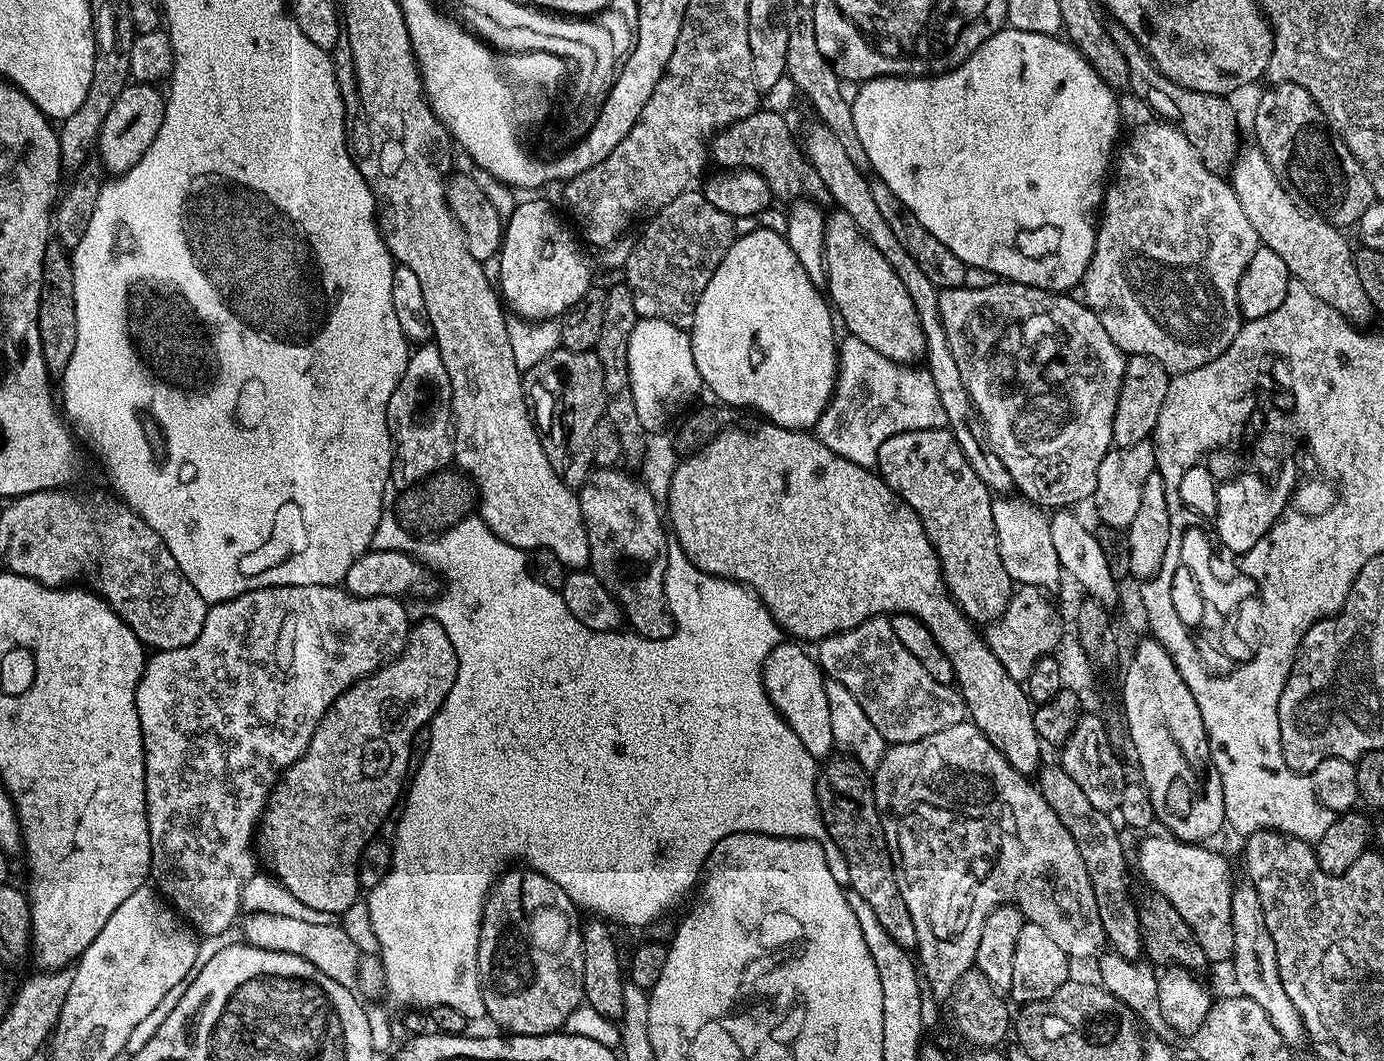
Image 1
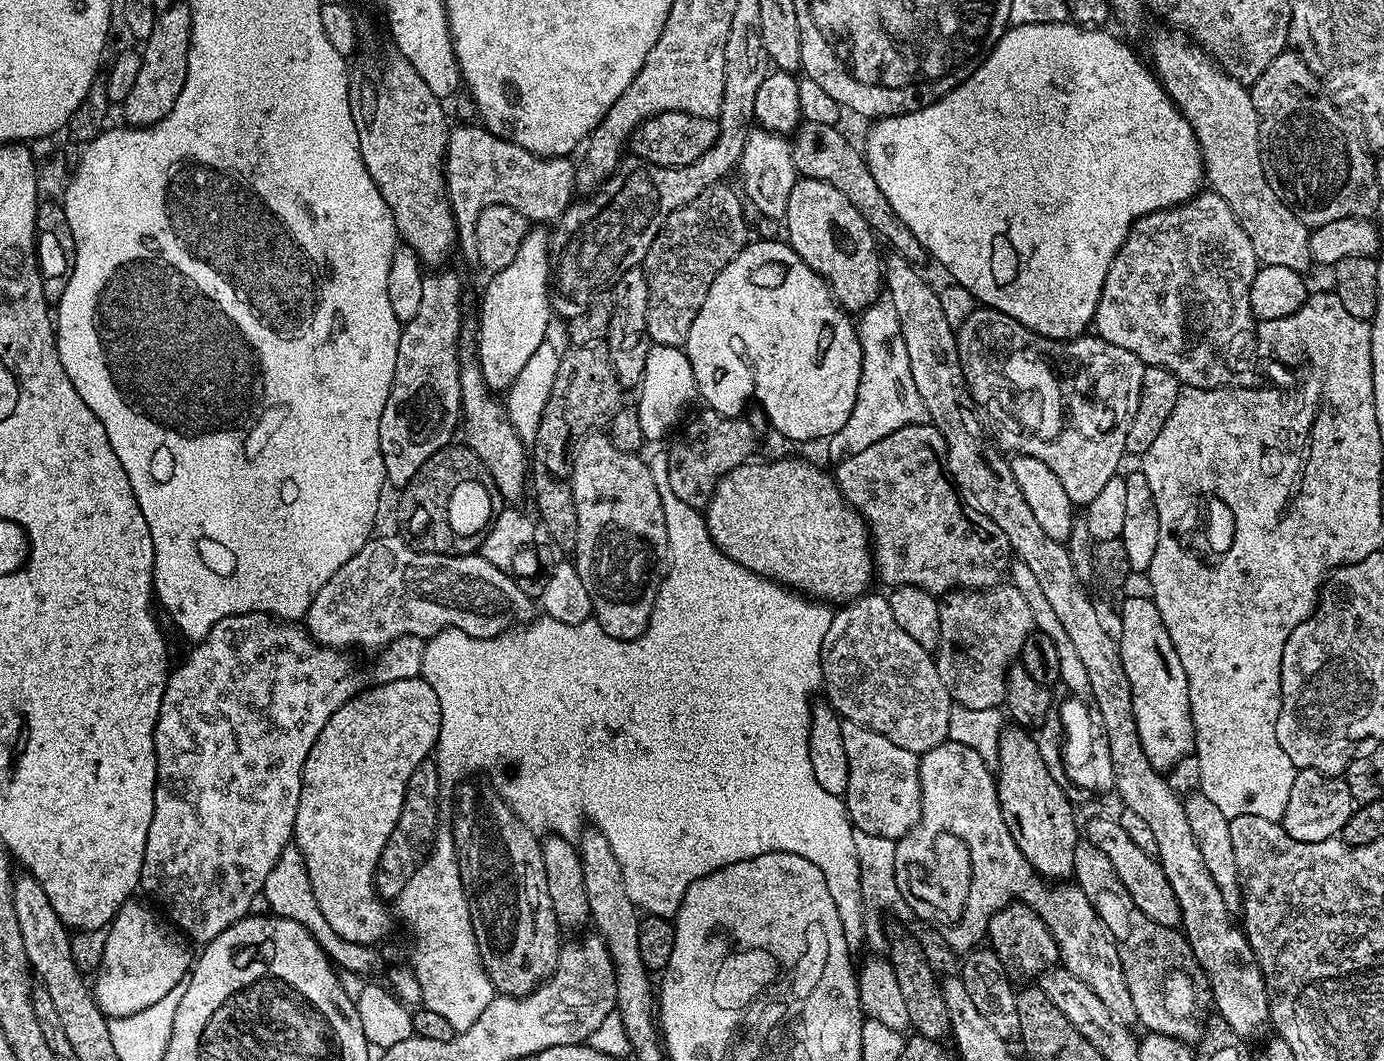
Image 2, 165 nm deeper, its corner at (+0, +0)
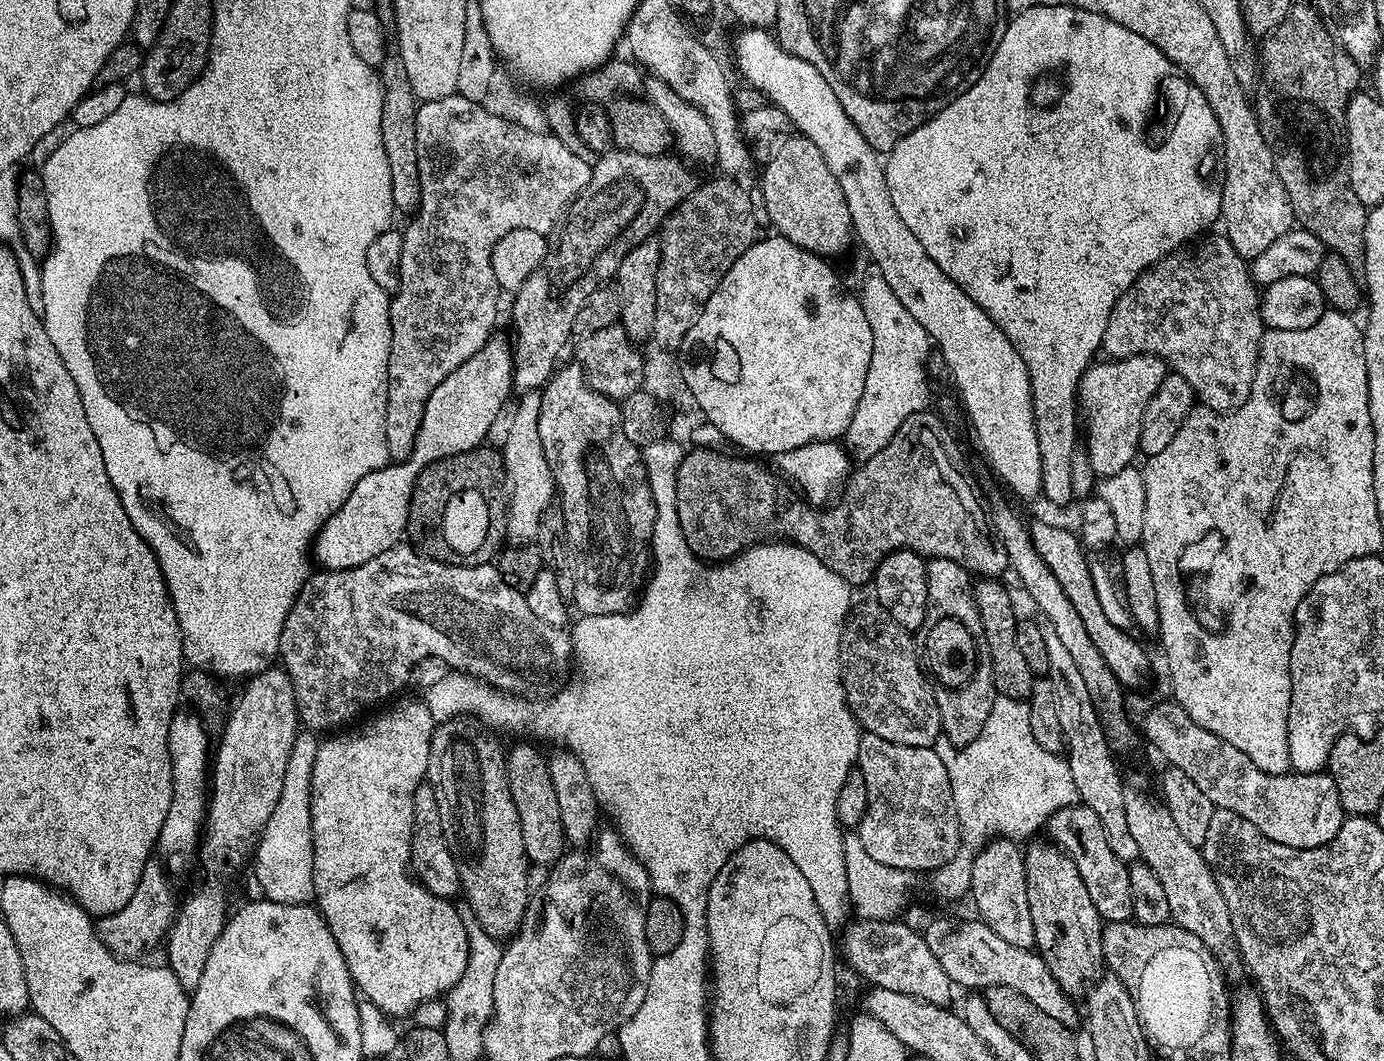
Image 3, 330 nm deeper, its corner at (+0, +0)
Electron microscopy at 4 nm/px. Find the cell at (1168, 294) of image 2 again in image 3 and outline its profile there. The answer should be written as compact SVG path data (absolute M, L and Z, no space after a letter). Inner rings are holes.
M1219 235L1209 240L1201 239L1192 246L1197 248L1189 247L1169 254L1143 272L1118 298L1106 326L1102 348L1112 358L1154 356L1190 382L1195 399L1203 407L1212 408L1215 412L1230 412L1242 407L1252 392L1256 363L1262 355L1260 340L1266 325L1260 316L1261 293L1245 257L1236 253L1227 235Z

